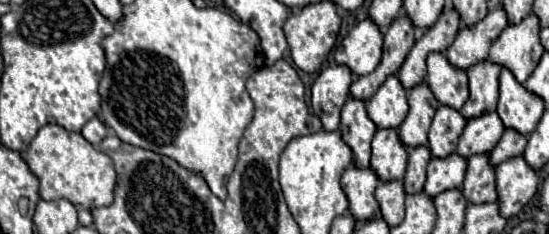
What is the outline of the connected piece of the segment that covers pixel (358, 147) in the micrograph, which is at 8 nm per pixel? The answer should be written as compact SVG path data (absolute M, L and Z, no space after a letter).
M348 97L346 105L342 107L342 121L340 121L342 139L350 145L354 153L354 161L358 167L370 167L370 143L376 133L374 121L370 121L366 113L366 103L356 97Z

